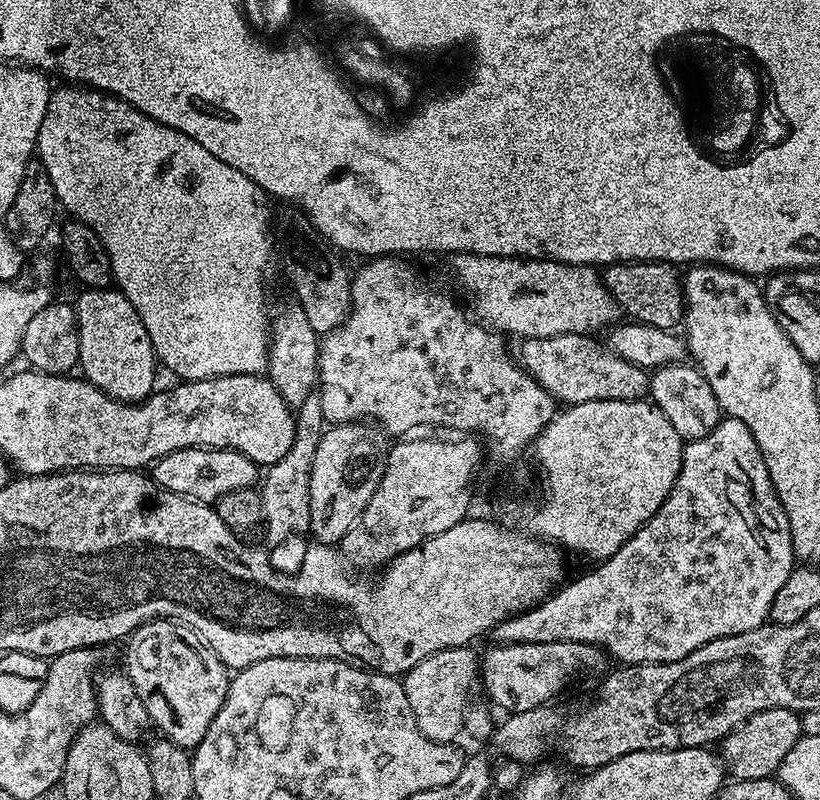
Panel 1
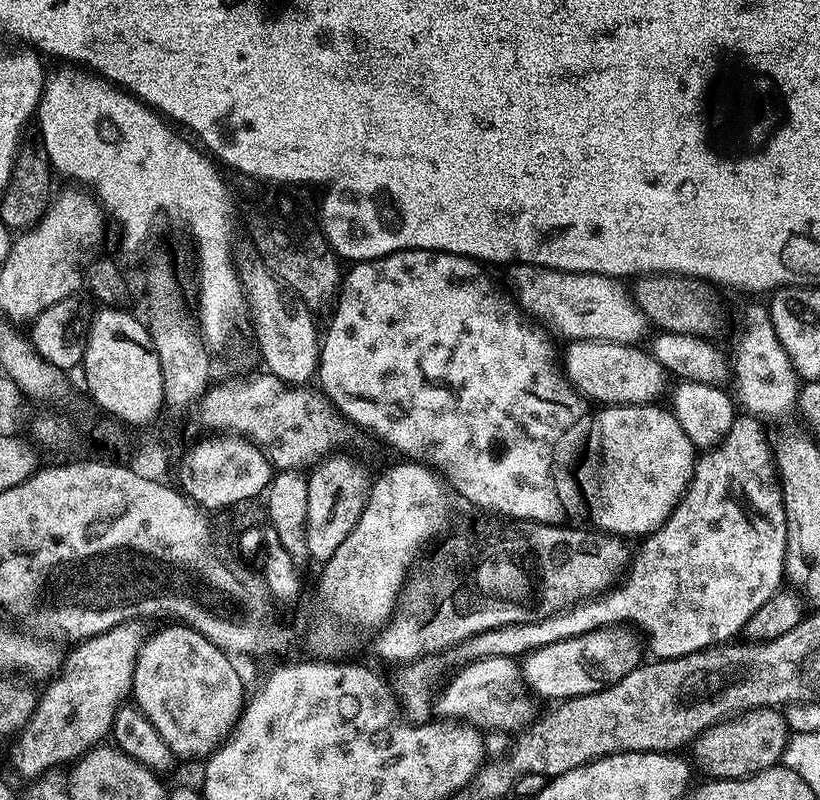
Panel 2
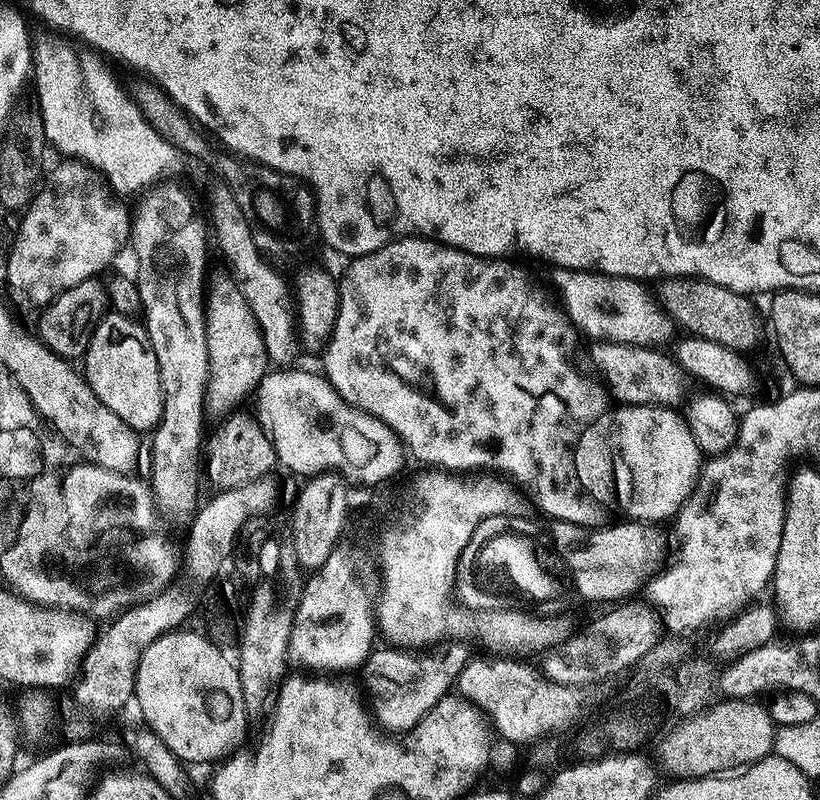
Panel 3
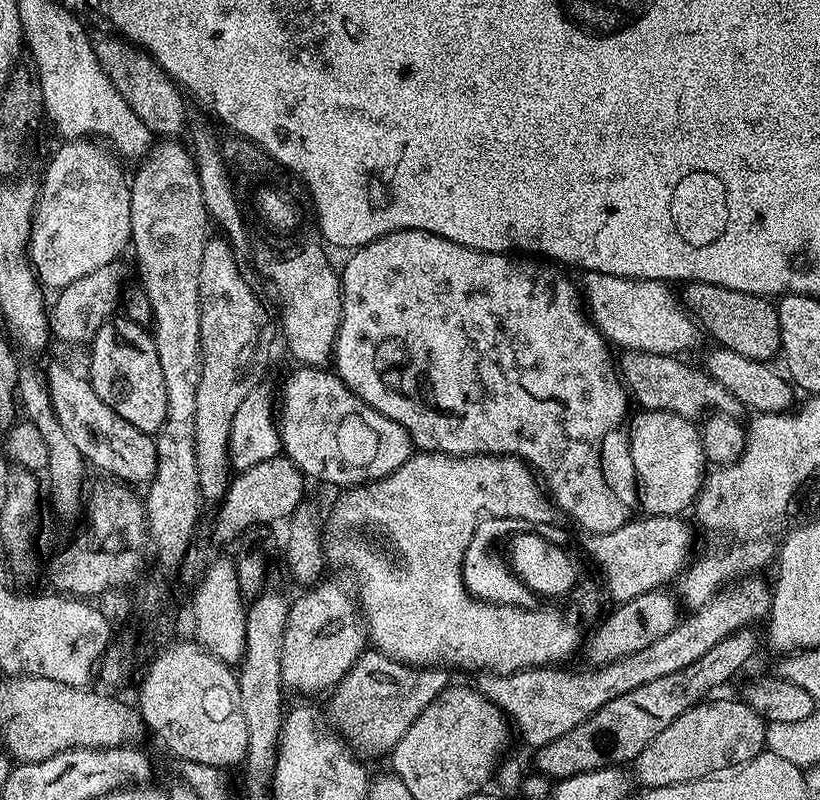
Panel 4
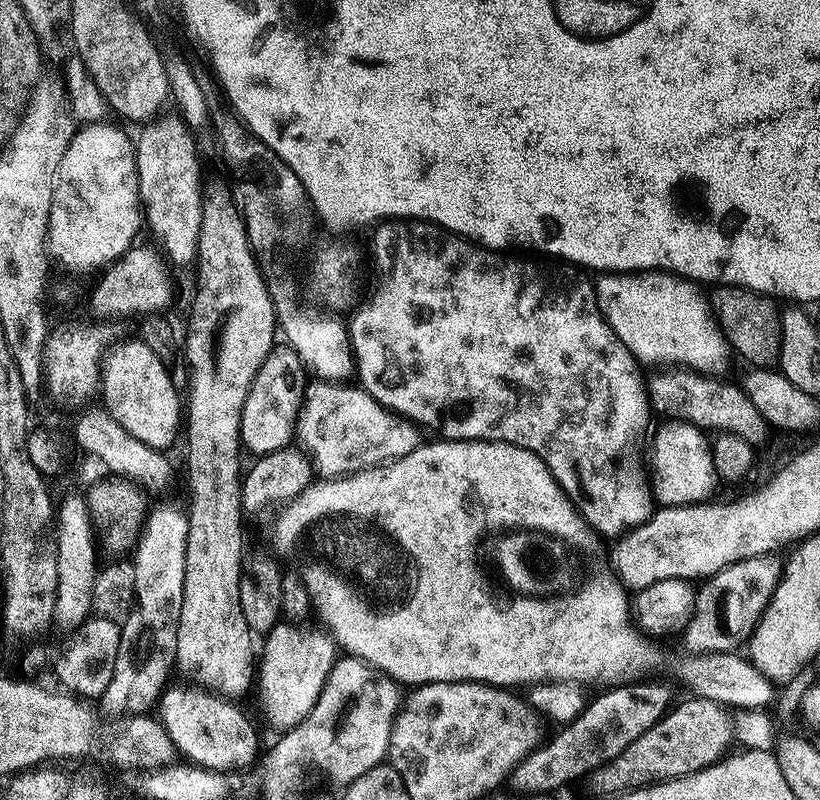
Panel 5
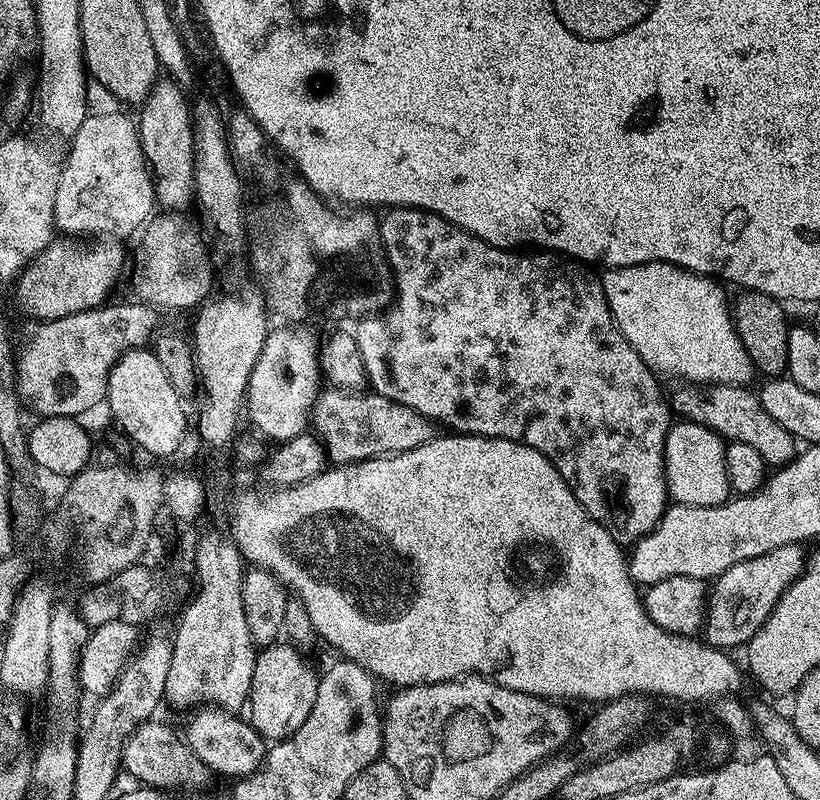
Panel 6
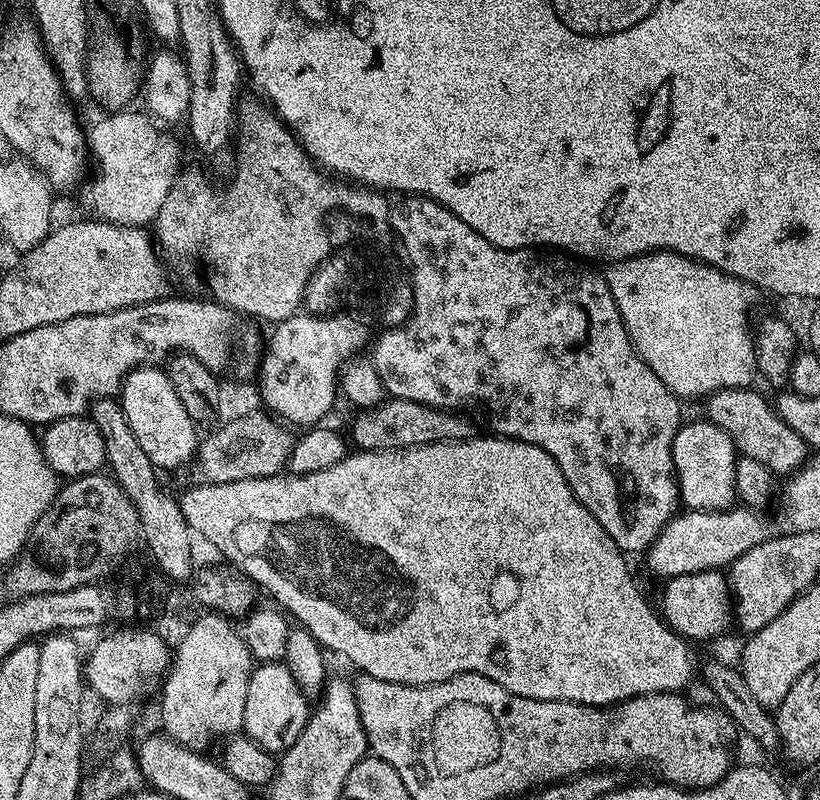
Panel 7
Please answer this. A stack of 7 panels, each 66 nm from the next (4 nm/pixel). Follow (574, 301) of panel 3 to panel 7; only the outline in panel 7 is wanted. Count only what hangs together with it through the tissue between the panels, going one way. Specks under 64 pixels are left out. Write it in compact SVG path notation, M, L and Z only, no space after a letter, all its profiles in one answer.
M667 250L617 260L605 268L608 269L603 269L604 281L610 286L610 294L614 294L620 321L628 331L636 353L677 398L707 398L723 388L749 387L753 383L751 380L757 379L754 332L750 320L748 324L748 311L752 308L754 295L751 284L708 264Z

